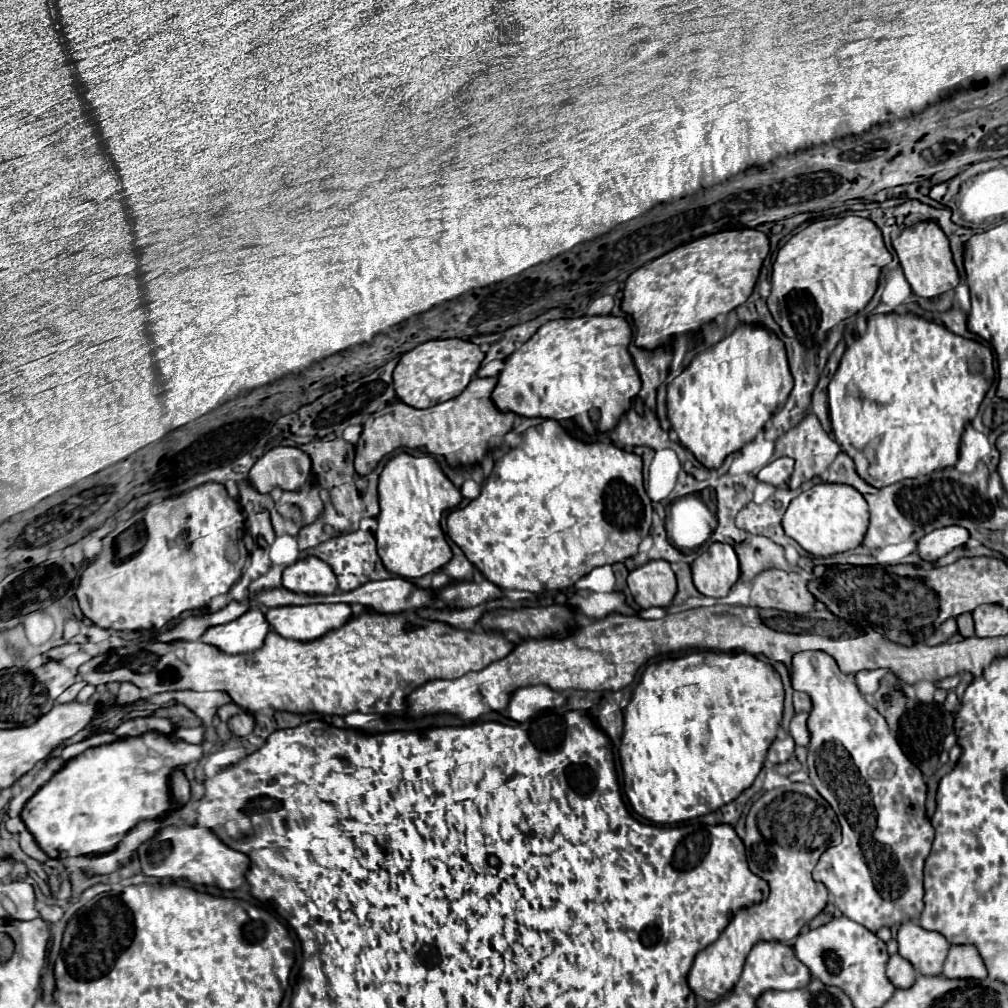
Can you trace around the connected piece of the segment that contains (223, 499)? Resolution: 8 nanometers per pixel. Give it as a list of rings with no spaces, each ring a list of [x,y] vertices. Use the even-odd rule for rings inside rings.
[[[205,483],[183,495],[165,499],[151,505],[131,519],[117,523],[117,527],[103,539],[101,553],[87,565],[81,573],[75,597],[79,607],[93,625],[101,629],[115,631],[143,631],[161,629],[171,619],[177,619],[183,611],[203,609],[215,595],[225,595],[241,577],[245,565],[245,549],[239,545],[239,533],[243,531],[243,515],[239,505],[227,495],[225,487],[219,483]],[[201,519],[195,527],[195,547],[187,541],[187,521]]]

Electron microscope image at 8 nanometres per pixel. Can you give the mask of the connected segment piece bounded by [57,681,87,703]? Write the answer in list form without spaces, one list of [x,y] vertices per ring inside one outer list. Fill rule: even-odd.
[[[77,681],[75,685],[71,685],[69,689],[65,689],[59,697],[57,697],[57,703],[69,703],[69,701],[73,701],[73,699],[77,699],[77,695],[79,695],[79,691],[85,687],[87,683],[85,681]]]

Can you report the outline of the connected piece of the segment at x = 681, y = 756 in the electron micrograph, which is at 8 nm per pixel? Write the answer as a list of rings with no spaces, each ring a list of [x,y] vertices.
[[[695,651],[651,663],[625,707],[625,729],[619,747],[623,789],[637,815],[659,825],[675,825],[735,801],[763,769],[765,753],[777,737],[783,717],[783,683],[779,673],[749,653]]]

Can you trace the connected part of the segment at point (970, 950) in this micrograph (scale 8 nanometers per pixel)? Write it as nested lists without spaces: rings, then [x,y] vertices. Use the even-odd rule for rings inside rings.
[[[951,945],[943,965],[943,977],[949,979],[985,979],[987,969],[977,949],[971,945]]]

